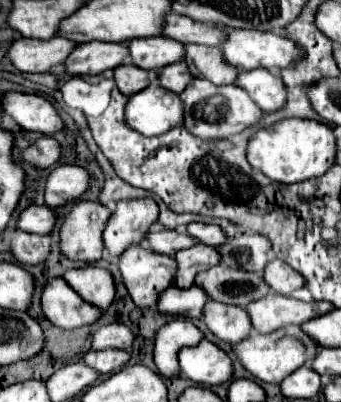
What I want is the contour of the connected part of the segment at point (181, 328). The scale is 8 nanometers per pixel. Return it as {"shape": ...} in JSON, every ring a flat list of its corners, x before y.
{"shape":[[170,321,160,327,154,339,154,363,158,373,164,377,176,377,180,373,176,351,180,347,200,343,202,337,202,331,190,321]]}

